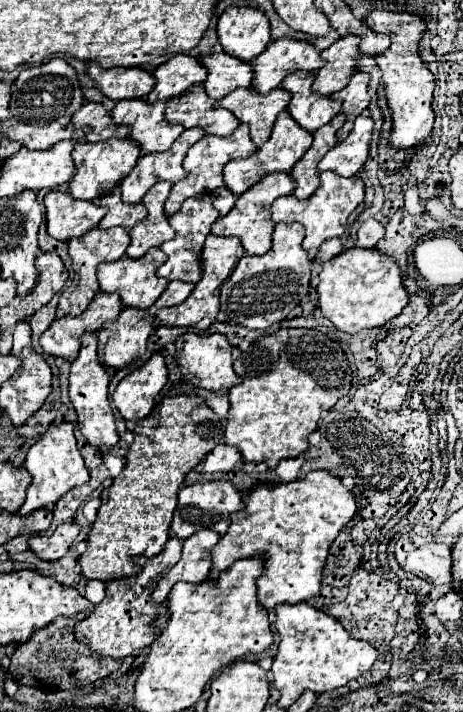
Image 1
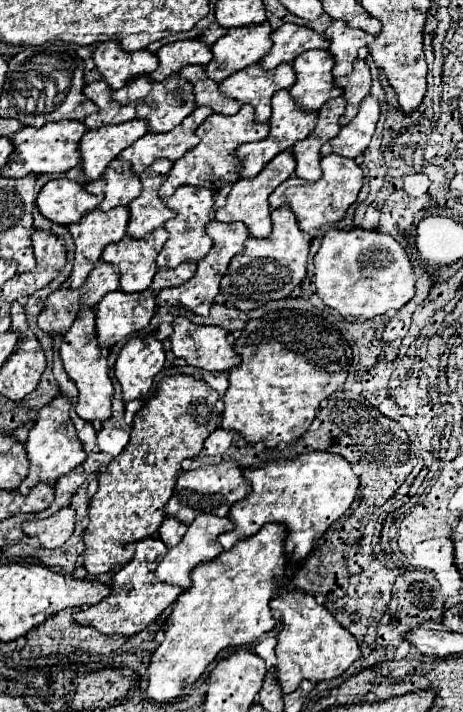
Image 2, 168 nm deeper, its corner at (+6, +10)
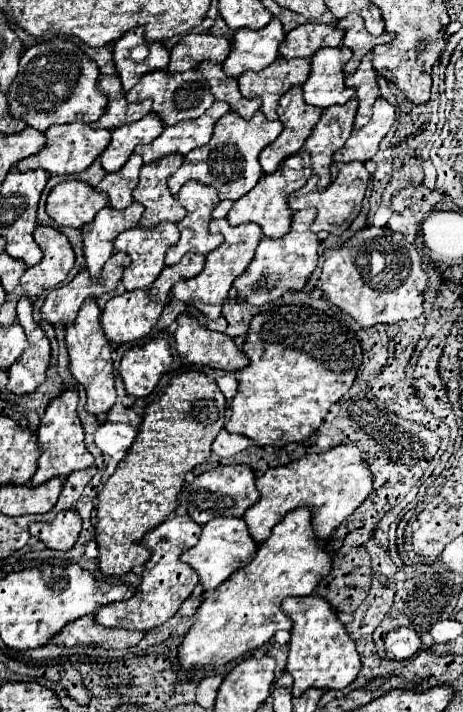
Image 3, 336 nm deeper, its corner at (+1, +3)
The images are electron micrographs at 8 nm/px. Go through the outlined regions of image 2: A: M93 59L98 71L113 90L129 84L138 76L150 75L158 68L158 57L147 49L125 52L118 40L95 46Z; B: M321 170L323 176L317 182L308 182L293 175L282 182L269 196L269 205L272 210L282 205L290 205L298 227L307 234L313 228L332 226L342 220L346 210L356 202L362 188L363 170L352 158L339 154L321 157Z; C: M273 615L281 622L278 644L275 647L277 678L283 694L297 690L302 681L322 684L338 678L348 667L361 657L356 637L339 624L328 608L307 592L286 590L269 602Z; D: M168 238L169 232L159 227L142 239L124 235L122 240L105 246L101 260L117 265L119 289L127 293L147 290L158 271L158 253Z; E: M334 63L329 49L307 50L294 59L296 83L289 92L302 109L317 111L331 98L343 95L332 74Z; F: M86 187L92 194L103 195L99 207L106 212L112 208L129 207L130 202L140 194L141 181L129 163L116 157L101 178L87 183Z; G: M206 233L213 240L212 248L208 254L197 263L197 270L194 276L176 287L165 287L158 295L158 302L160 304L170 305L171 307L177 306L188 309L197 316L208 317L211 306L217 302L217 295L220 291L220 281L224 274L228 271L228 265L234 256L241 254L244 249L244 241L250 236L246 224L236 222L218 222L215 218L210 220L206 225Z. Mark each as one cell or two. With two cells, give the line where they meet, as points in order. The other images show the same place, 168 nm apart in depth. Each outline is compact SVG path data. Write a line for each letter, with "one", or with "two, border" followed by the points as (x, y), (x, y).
A: one
B: one
C: one
D: one
E: one
F: one
G: one

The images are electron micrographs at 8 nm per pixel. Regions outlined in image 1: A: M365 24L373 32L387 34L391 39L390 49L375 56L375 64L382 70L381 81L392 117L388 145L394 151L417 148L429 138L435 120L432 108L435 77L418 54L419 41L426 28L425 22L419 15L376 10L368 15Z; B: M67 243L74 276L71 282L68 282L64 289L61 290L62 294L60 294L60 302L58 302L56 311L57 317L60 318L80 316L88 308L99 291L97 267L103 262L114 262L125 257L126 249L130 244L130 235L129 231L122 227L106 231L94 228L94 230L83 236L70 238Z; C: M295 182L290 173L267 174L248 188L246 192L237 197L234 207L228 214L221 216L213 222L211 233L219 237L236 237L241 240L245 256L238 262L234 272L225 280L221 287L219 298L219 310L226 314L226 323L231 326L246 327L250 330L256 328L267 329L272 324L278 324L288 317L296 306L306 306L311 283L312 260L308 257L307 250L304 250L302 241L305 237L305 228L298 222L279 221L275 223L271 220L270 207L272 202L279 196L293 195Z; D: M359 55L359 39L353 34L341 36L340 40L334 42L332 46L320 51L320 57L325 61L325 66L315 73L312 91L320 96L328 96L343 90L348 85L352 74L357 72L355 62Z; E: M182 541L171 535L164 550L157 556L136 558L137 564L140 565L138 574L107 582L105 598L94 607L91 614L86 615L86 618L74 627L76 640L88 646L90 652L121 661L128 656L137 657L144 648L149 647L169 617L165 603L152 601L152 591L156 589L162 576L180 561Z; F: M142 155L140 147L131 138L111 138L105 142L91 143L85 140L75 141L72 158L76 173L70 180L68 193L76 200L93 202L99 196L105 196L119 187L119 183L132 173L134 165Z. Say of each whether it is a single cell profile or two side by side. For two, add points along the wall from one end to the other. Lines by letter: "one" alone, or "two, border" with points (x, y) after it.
A: one
B: one
C: two, border (275, 223), (271, 233), (271, 245), (268, 249), (262, 255), (245, 255)
D: one
E: one
F: one

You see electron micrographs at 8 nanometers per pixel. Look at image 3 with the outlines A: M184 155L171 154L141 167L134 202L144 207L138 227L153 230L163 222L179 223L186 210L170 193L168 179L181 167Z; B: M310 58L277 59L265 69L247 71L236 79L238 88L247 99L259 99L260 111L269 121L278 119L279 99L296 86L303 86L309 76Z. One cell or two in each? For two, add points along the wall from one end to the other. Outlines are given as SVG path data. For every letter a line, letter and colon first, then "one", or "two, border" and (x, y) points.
A: one
B: one

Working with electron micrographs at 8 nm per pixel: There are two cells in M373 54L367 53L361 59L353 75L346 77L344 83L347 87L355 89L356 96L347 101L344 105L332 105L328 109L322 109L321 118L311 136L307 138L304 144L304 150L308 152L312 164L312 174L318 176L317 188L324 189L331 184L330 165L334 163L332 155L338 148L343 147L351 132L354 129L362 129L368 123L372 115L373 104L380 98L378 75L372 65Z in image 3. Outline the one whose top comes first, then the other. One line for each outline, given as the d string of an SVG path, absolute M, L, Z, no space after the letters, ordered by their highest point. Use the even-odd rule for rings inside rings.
M371 52L367 53L361 59L355 73L344 80L345 85L356 92L358 108L354 118L354 129L362 129L368 123L373 104L380 98L378 75L373 68L372 57Z
M354 97L344 105L322 109L319 123L305 141L303 149L310 156L312 174L318 176L318 189L324 189L331 184L330 165L334 163L332 155L351 136L357 108L358 102Z

